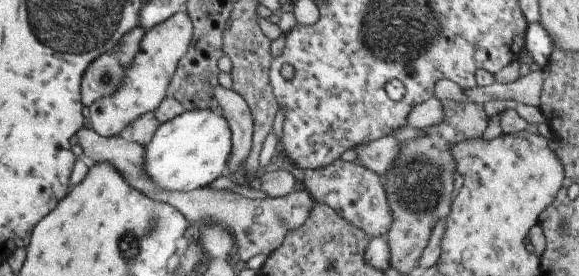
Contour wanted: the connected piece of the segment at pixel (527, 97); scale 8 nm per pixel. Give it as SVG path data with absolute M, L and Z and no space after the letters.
M541 70L529 72L525 76L519 76L513 83L500 84L494 82L491 85L465 89L463 95L468 102L483 104L491 99L511 99L516 103L522 103L531 107L539 107L539 96L543 87L544 76Z

